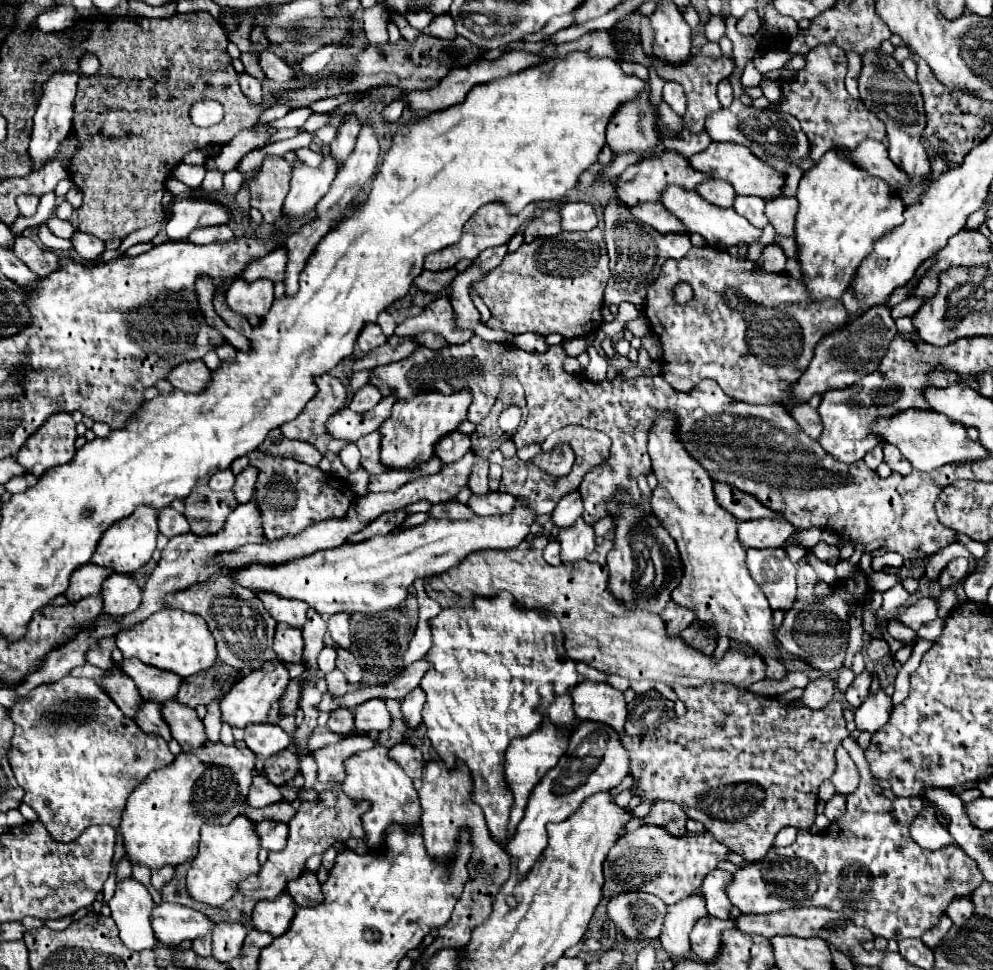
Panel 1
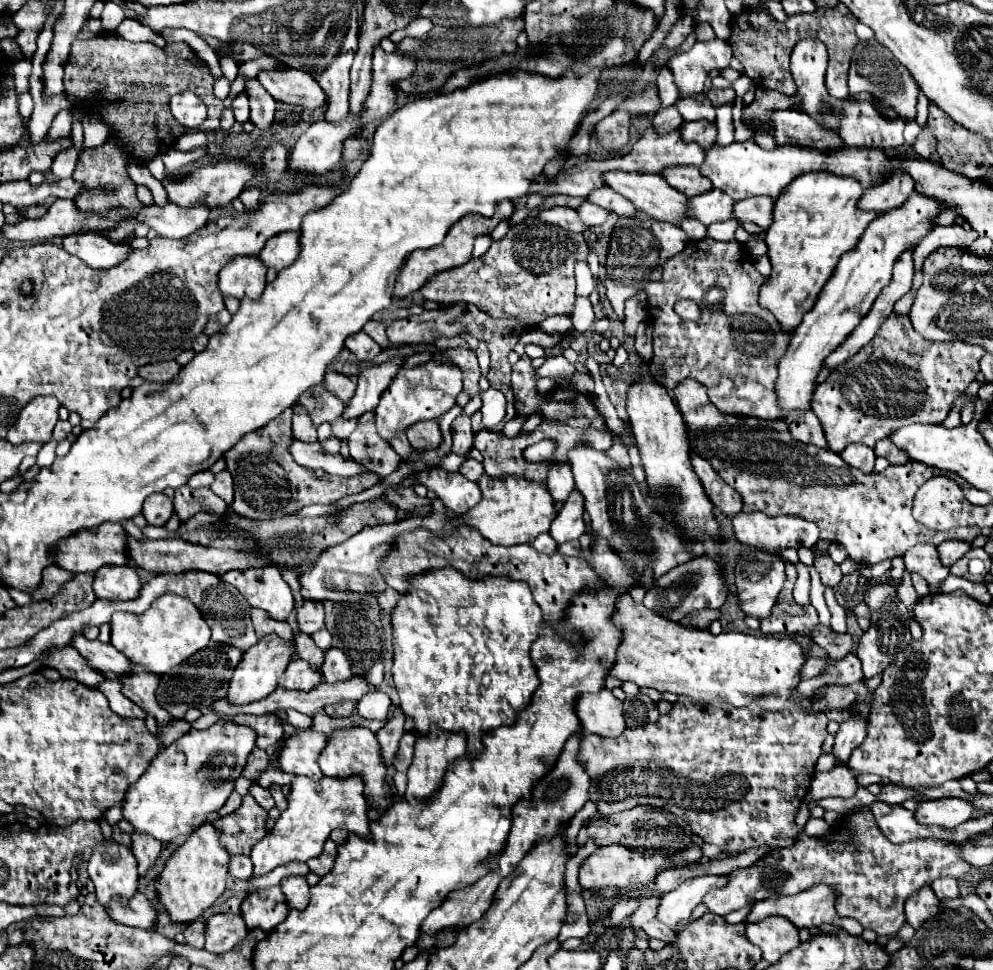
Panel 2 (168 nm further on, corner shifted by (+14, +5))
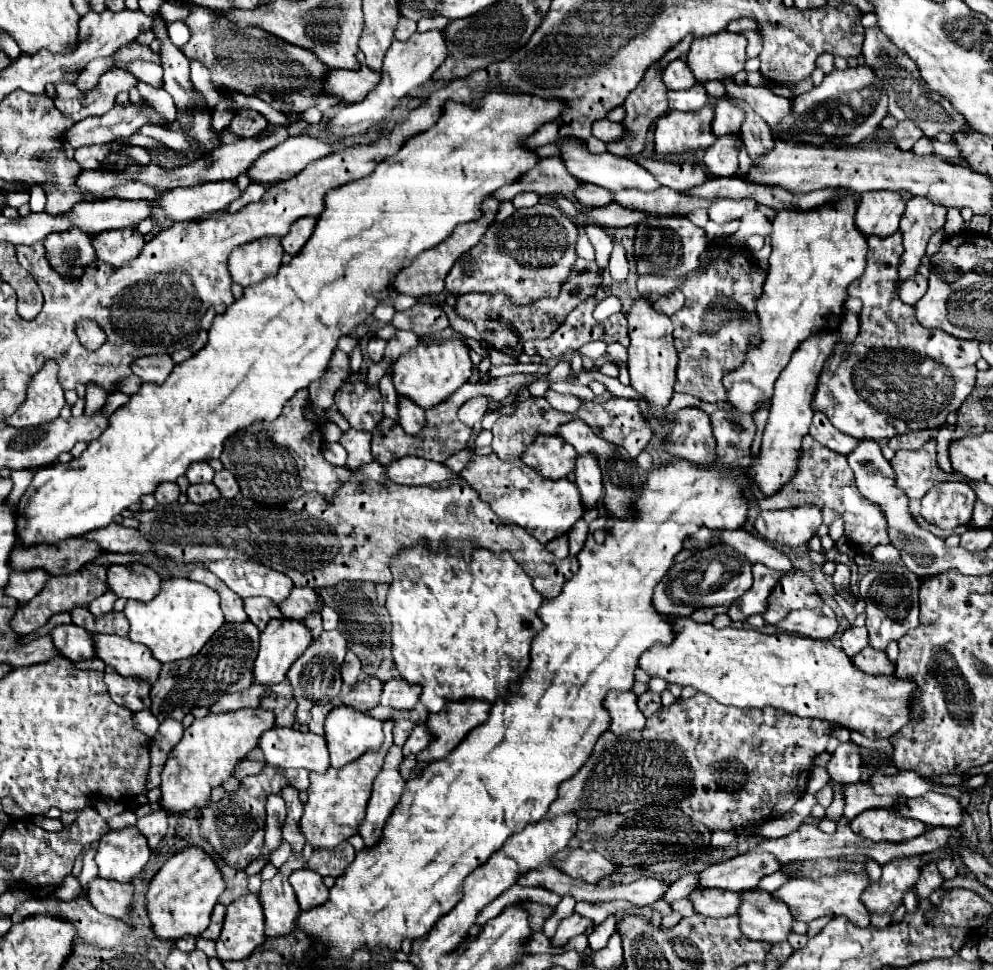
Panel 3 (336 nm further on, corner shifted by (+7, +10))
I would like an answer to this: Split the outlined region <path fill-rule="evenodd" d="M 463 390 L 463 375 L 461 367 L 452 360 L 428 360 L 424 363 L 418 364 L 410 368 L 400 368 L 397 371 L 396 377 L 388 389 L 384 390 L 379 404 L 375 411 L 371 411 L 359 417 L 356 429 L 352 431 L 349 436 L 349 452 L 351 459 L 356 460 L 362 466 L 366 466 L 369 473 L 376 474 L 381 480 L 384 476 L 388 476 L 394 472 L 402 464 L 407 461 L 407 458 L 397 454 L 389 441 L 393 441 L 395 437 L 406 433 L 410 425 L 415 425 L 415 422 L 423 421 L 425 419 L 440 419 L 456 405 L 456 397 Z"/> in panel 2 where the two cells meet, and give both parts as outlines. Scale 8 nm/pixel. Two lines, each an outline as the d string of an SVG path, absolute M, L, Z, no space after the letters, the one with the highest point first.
M428 360L410 368L400 368L397 371L396 377L388 389L384 390L379 404L375 409L375 425L377 434L385 441L393 441L395 437L406 433L410 425L415 425L415 422L425 419L440 419L456 405L456 397L463 390L463 375L461 367L452 360Z
M375 411L359 417L356 429L349 436L349 450L351 459L366 466L369 473L376 474L380 480L407 461L392 449L389 441L377 434Z

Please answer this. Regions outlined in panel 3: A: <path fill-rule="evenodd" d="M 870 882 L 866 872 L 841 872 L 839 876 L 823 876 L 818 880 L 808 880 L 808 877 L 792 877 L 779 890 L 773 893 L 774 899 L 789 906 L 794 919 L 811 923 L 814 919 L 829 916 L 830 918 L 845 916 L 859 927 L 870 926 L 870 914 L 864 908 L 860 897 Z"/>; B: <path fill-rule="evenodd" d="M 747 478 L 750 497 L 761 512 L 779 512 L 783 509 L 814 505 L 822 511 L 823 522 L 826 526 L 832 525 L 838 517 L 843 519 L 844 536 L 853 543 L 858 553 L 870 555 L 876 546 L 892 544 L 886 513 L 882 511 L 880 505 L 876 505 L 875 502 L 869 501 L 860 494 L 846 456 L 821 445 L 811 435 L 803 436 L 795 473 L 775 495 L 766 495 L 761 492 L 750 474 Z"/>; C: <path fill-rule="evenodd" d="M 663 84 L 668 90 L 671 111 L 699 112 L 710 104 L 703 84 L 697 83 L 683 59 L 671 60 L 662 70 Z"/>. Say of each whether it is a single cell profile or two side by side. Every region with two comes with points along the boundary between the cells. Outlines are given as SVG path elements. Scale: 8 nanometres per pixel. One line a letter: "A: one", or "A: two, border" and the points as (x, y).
A: one
B: one
C: two, border (696, 84), (689, 88), (668, 90)

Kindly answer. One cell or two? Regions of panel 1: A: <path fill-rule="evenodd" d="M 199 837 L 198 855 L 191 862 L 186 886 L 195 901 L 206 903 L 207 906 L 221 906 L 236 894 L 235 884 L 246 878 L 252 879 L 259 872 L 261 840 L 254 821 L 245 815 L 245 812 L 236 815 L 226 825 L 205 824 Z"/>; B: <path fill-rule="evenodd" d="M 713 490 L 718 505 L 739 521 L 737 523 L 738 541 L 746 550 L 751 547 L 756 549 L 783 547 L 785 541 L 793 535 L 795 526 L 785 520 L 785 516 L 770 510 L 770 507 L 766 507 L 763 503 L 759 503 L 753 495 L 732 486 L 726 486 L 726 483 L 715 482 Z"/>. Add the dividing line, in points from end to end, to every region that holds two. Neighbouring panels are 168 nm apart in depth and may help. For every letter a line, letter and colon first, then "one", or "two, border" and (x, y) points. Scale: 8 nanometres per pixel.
A: one
B: two, border (784, 520), (775, 517), (762, 517), (739, 521)

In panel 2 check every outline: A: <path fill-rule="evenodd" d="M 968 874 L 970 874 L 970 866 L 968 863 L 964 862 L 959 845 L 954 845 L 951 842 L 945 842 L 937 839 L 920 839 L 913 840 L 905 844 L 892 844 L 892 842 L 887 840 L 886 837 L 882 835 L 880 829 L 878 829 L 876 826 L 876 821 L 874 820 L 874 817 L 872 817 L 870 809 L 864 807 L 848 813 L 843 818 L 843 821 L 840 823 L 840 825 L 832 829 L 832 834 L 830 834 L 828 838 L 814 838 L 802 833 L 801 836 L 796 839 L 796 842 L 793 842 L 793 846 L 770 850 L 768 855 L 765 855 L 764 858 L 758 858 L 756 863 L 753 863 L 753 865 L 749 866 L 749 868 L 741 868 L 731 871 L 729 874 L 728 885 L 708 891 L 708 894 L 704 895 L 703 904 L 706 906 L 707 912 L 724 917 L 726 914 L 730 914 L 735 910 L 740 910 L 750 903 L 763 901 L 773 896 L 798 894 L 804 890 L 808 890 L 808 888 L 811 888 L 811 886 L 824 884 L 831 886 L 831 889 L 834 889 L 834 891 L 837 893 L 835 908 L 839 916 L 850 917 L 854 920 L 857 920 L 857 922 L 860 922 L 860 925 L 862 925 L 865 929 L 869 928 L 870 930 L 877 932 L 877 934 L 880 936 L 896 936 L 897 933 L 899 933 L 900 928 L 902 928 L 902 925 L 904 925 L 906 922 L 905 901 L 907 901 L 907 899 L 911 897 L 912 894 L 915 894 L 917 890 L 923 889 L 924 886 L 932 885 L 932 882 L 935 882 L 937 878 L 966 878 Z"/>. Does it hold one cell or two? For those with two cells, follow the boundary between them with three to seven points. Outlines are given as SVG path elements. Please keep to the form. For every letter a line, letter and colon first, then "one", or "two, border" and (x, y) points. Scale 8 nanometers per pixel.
A: one

